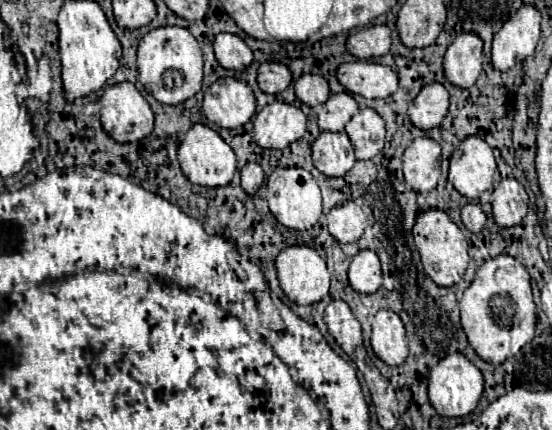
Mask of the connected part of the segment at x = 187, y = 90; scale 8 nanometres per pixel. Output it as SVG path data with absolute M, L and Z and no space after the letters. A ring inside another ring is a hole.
M178 26L148 32L138 44L138 80L160 104L174 106L192 98L202 86L202 50L196 38L186 28Z

